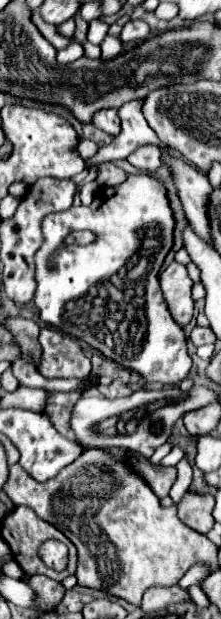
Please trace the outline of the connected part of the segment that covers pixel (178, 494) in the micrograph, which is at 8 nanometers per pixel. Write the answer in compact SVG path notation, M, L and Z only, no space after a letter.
M182 459L182 461L176 465L176 469L178 469L178 477L176 477L176 483L174 483L172 489L170 489L170 499L172 499L174 503L178 503L178 501L184 497L184 493L186 493L188 487L190 487L190 481L192 481L192 467L190 467L190 463L188 463L186 459Z

